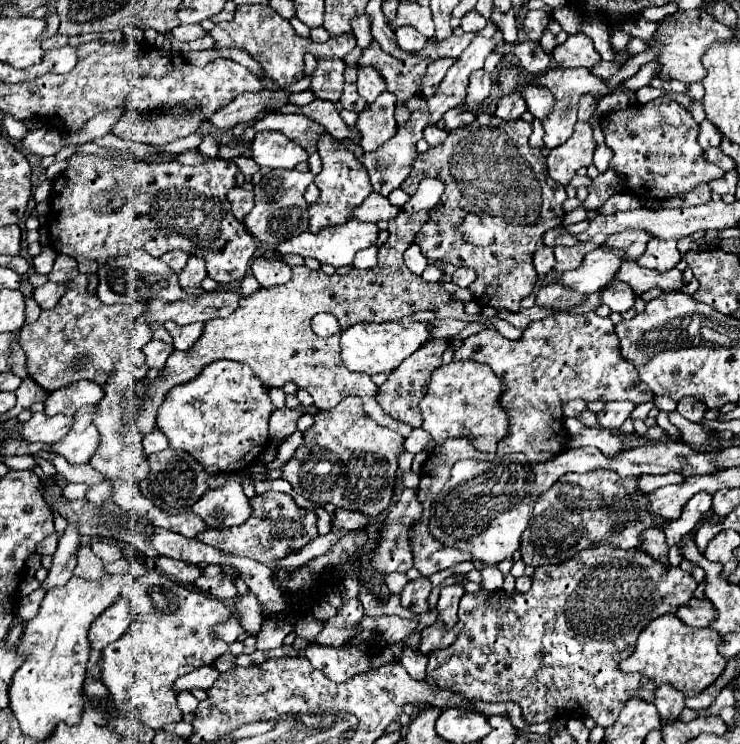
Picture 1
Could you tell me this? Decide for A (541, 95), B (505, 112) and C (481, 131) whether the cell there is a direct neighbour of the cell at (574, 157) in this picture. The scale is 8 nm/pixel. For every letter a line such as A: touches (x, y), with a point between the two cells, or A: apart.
A: apart
B: apart
C: touches (549, 176)

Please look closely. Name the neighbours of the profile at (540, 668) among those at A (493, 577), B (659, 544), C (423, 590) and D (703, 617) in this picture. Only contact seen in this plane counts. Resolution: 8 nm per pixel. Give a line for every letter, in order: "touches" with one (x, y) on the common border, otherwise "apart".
A: touches (491, 590)
B: touches (651, 556)
C: apart
D: touches (683, 604)

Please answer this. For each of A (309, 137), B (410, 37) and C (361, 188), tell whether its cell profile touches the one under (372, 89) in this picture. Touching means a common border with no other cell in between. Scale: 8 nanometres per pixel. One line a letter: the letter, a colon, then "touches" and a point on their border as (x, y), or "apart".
A: apart
B: apart
C: apart

